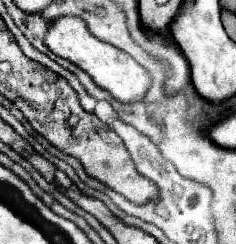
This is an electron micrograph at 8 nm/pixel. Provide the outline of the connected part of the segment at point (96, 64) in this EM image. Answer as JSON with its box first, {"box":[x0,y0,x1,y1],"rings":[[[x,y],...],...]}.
{"box":[44,16,150,102],"rings":[[[62,16],[62,18],[54,20],[50,24],[50,28],[48,28],[48,34],[46,34],[44,42],[48,44],[48,48],[56,56],[66,58],[72,64],[76,64],[78,68],[82,68],[92,78],[92,82],[96,86],[110,92],[120,102],[136,102],[136,100],[140,100],[146,94],[148,86],[150,86],[148,72],[132,56],[128,56],[120,48],[114,48],[112,44],[102,42],[96,36],[92,36],[82,18]]]}

